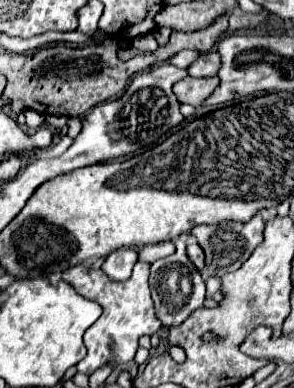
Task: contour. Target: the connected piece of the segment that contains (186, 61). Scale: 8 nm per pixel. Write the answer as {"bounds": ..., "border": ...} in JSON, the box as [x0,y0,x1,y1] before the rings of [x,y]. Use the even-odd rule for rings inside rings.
{"bounds":[169,50,201,68],"border":[[[185,50],[185,52],[179,52],[177,56],[169,58],[171,64],[175,64],[177,68],[189,68],[201,54],[199,52],[193,52],[193,50]]]}

